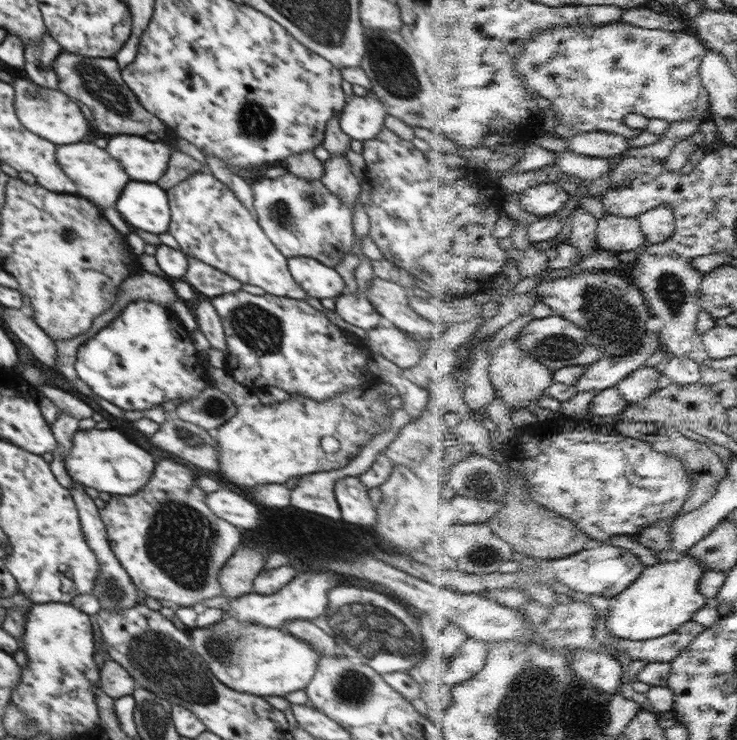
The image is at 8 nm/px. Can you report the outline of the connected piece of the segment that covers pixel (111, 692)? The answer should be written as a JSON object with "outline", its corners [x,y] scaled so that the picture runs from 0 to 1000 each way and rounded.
{"outline":[[[152,889],[141,893],[136,904],[136,932],[140,932],[153,945],[178,939],[186,927],[182,915]]]}

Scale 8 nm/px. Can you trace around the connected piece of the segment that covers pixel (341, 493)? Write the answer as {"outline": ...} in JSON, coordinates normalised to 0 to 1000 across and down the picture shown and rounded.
{"outline":[[[469,643],[455,651],[455,673],[463,688],[463,701],[505,714],[512,705],[510,685],[499,672],[499,659],[486,643]]]}

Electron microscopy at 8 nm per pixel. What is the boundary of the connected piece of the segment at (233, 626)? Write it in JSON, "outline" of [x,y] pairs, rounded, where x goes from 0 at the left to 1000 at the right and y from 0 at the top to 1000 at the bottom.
{"outline":[[[307,827],[297,841],[280,847],[263,847],[254,853],[263,878],[274,886],[277,895],[304,927],[315,932],[339,936],[347,941],[388,941],[392,935],[414,932],[415,926],[429,908],[433,889],[437,884],[426,877],[418,868],[402,862],[388,850],[376,850],[342,839],[326,839],[326,836]]]}

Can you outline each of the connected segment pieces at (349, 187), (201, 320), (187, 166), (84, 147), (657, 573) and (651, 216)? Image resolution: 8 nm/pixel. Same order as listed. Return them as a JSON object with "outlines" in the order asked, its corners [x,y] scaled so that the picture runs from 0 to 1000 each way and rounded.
{"outlines":[[[[450,209],[445,218],[438,219],[440,238],[437,249],[448,259],[461,266],[475,282],[483,282],[483,272],[493,266],[488,245],[479,234],[478,224],[469,209]]],[[[274,405],[261,416],[269,445],[280,454],[288,469],[308,474],[307,454],[299,428],[284,405]]],[[[227,188],[227,193],[232,193],[233,200],[231,219],[223,238],[217,239],[217,243],[213,246],[213,250],[224,258],[242,250],[250,242],[258,241],[261,235],[274,232],[274,222],[269,216],[244,204],[239,199],[239,193],[232,192],[231,188]]],[[[111,189],[103,195],[76,196],[76,218],[90,238],[104,251],[109,266],[119,269],[136,284],[155,278],[168,251],[176,246],[174,234],[163,224],[163,220],[152,214],[144,203]]],[[[927,747],[919,758],[896,758],[887,765],[878,765],[867,785],[856,796],[840,803],[832,814],[822,842],[826,851],[836,861],[862,866],[896,862],[915,855],[939,839],[944,828],[961,816],[961,807],[948,797],[961,770],[961,764],[939,747]]],[[[904,274],[893,281],[881,284],[868,292],[868,300],[878,326],[890,330],[912,323],[919,311],[917,282],[912,274]]]]}

